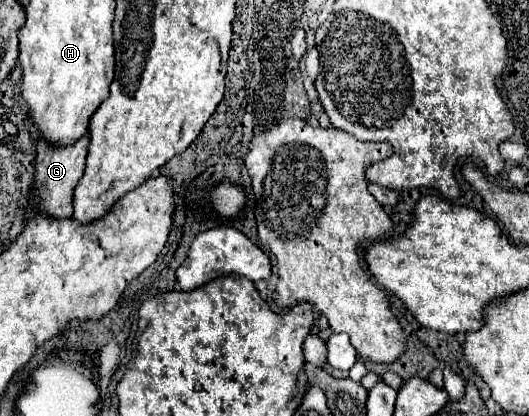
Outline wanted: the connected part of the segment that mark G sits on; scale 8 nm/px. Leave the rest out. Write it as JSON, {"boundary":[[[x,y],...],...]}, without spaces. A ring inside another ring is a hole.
{"boundary":[[[88,135],[80,137],[78,141],[74,141],[72,145],[66,147],[54,147],[48,145],[42,137],[36,143],[38,149],[38,157],[36,157],[36,179],[32,183],[32,187],[38,187],[38,207],[48,213],[54,215],[58,219],[62,217],[72,217],[74,205],[72,205],[72,197],[74,197],[74,189],[84,173],[84,163],[86,163],[86,155],[88,155]]]}

